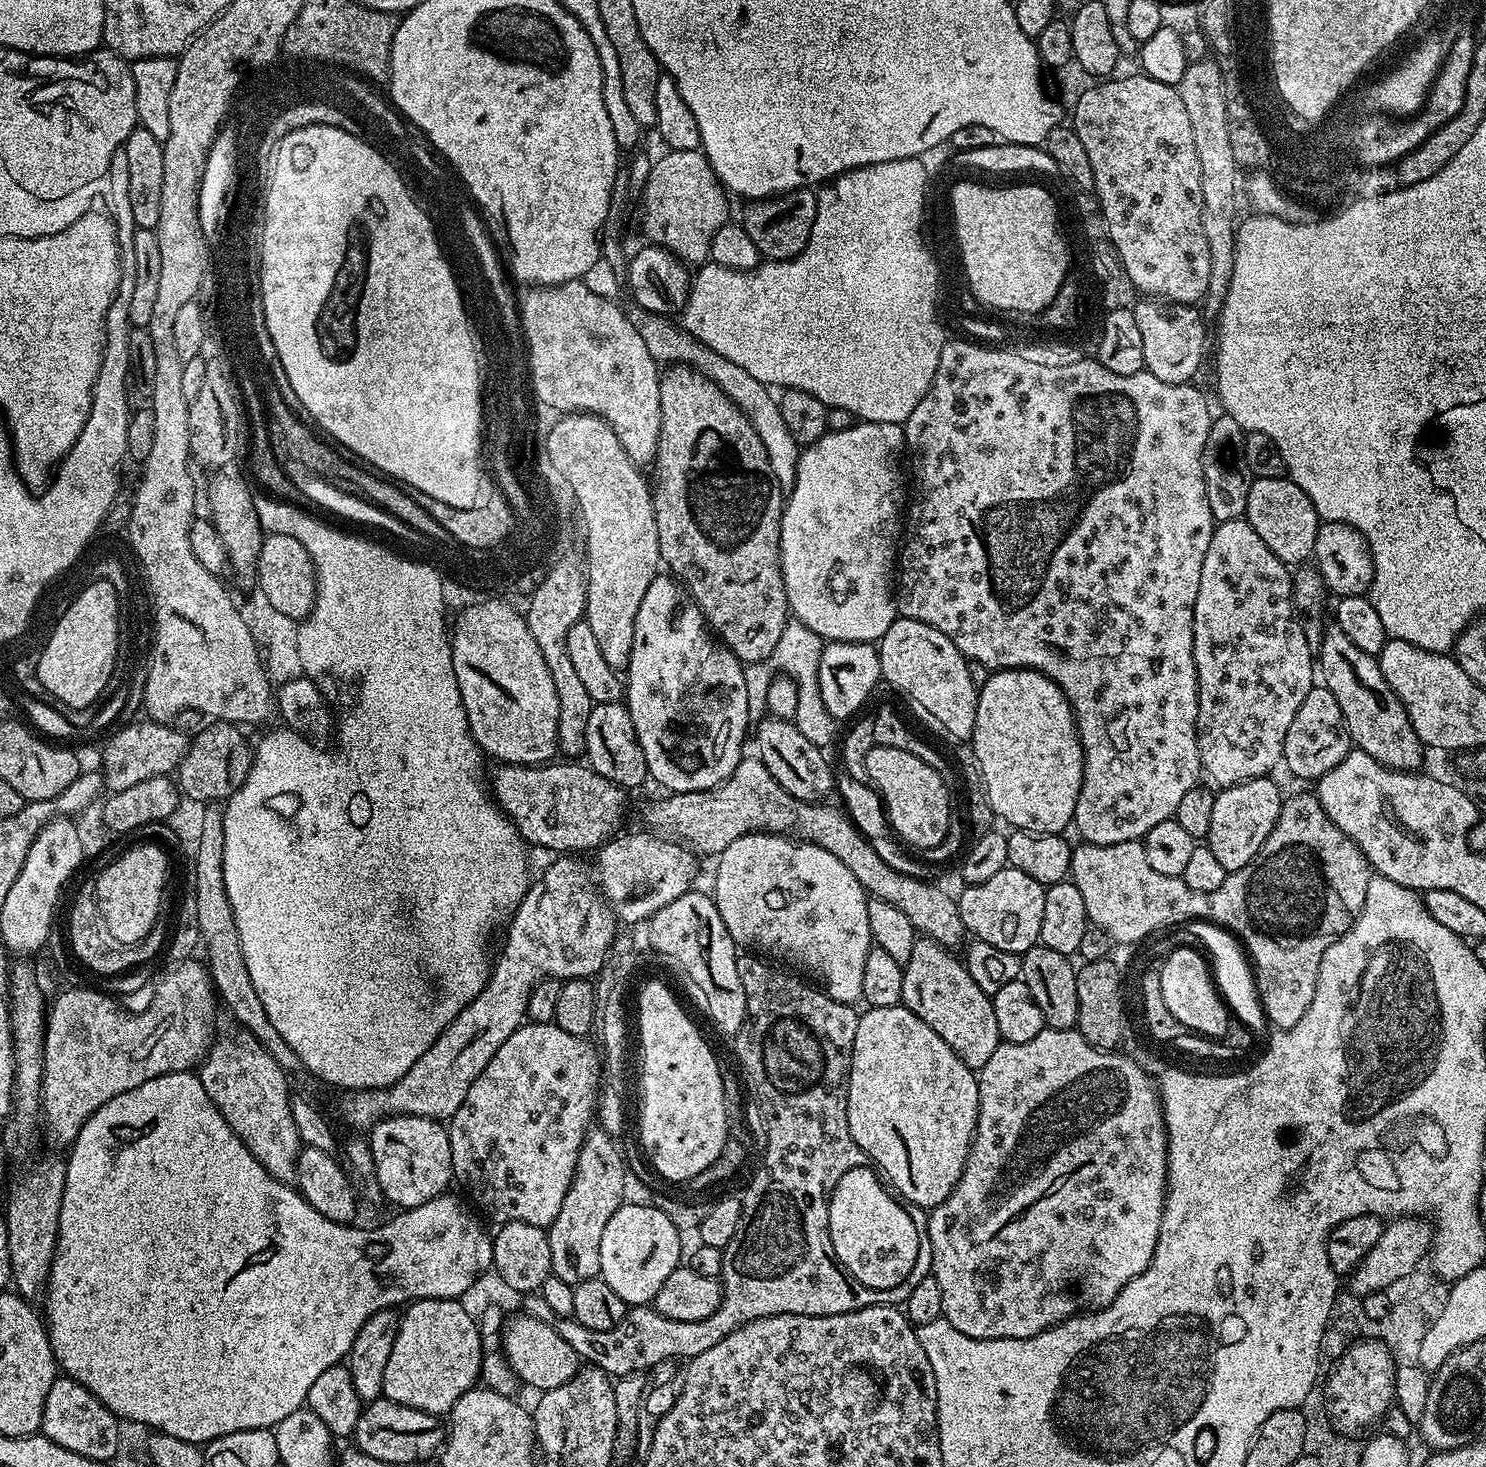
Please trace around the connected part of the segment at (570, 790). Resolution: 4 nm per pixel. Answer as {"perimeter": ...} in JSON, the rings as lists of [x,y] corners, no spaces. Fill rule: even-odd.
{"perimeter":[[[580,762],[556,763],[543,766],[501,763],[492,776],[494,799],[529,845],[541,844],[556,852],[552,854],[591,853],[625,827],[629,793],[602,778],[591,766],[576,764]]]}

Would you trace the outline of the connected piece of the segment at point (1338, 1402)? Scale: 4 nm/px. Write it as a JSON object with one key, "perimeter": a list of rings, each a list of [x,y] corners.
{"perimeter":[[[1360,1338],[1344,1349],[1343,1354],[1327,1373],[1328,1385],[1323,1385],[1322,1388],[1324,1409],[1329,1422],[1338,1434],[1360,1438],[1371,1433],[1373,1431],[1371,1428],[1383,1421],[1396,1399],[1396,1369],[1396,1360],[1391,1356],[1390,1348],[1379,1338],[1373,1340]]]}

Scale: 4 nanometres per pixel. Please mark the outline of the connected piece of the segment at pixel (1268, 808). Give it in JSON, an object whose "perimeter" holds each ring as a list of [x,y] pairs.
{"perimeter":[[[1271,778],[1229,784],[1216,792],[1206,843],[1228,873],[1237,872],[1242,866],[1252,863],[1270,830],[1274,830],[1274,822],[1278,822],[1281,803],[1282,790]]]}

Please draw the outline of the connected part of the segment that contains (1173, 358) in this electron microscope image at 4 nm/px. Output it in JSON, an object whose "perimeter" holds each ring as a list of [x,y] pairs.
{"perimeter":[[[1159,298],[1137,299],[1134,311],[1142,333],[1142,358],[1147,372],[1171,384],[1195,381],[1204,360],[1205,317],[1193,305],[1174,304]]]}

